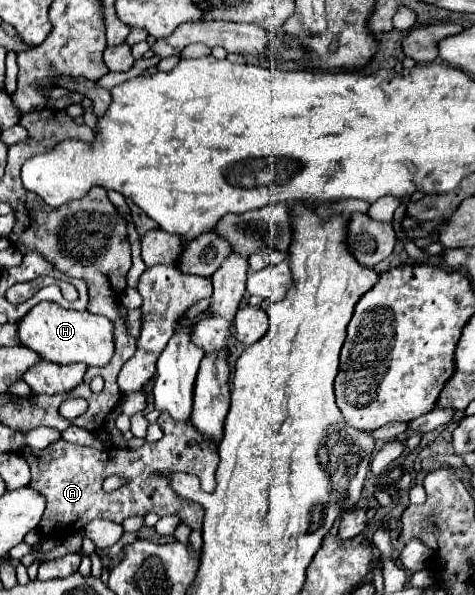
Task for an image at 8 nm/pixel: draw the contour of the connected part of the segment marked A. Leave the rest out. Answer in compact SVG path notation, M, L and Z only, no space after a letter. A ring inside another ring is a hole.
M161 413L157 423L163 429L163 439L157 443L145 443L139 449L105 449L97 451L93 447L73 445L63 439L47 445L41 451L31 451L27 457L27 447L19 451L23 459L31 467L31 483L29 487L41 493L47 499L47 509L43 513L43 519L39 523L39 531L43 537L51 539L65 539L67 535L75 535L75 531L81 531L85 525L89 525L93 519L109 519L115 523L121 523L125 517L131 515L177 515L185 525L189 525L193 531L201 531L203 525L203 509L199 503L187 501L177 497L165 479L153 477L155 471L183 471L199 475L205 491L215 489L215 471L219 463L217 447L195 431L191 423L177 423L167 413ZM109 475L125 477L125 485L119 491L113 491L107 495L103 490L103 481Z

